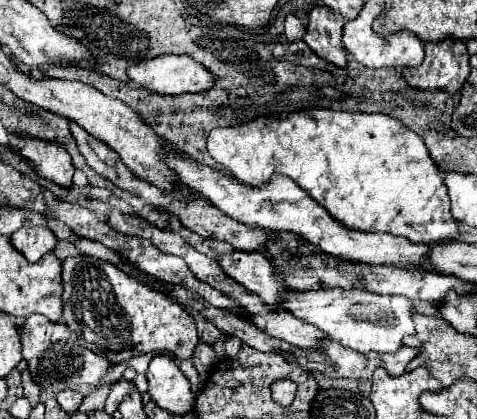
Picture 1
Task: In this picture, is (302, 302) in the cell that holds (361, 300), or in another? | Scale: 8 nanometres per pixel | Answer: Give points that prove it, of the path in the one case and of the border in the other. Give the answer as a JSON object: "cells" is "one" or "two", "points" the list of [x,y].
{"cells":"one","points":[[357,298],[330,312]]}

